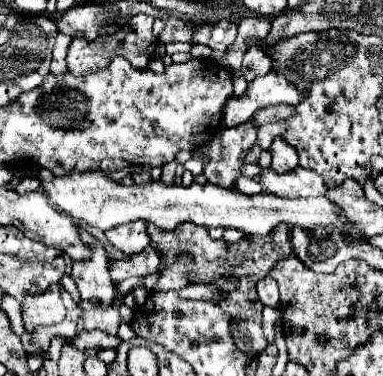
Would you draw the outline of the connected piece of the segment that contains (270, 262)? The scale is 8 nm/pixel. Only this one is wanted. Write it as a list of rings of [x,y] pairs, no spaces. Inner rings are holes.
[[[146,223],[146,226],[147,233],[152,239],[152,243],[156,245],[164,265],[176,263],[178,255],[190,255],[194,259],[194,267],[190,273],[192,283],[216,285],[226,291],[228,297],[224,301],[220,301],[218,305],[230,315],[230,319],[234,319],[234,325],[240,325],[242,329],[246,329],[246,335],[238,337],[236,341],[246,343],[246,345],[242,345],[244,351],[252,349],[254,355],[260,355],[266,349],[266,339],[264,339],[262,325],[260,325],[262,303],[258,301],[258,295],[256,295],[256,283],[262,277],[270,275],[270,271],[274,269],[274,263],[292,255],[290,235],[288,235],[286,227],[278,227],[266,237],[248,235],[236,243],[226,243],[224,239],[220,239],[220,241],[210,239],[208,231],[198,225],[182,225],[176,231],[162,231],[153,223]]]

